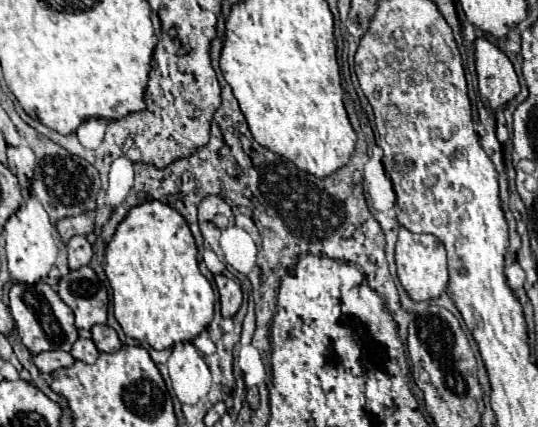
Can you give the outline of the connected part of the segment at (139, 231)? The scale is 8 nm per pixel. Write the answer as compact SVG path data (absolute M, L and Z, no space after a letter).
M146 201L134 207L126 219L118 225L112 241L106 247L106 263L104 263L106 277L112 285L112 305L114 315L126 333L126 337L138 339L148 343L152 349L168 349L176 343L192 341L198 337L214 317L214 291L208 279L198 269L196 259L196 245L194 237L184 221L184 217L166 203L160 201Z

